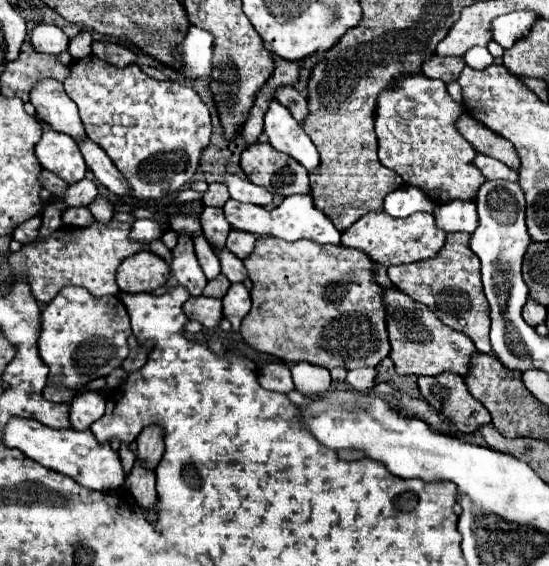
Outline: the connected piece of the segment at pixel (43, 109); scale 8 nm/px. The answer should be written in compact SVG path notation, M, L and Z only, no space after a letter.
M43 79L31 91L31 103L37 109L37 117L51 129L65 133L81 143L87 139L85 127L77 113L77 105L69 99L63 85L55 79Z

